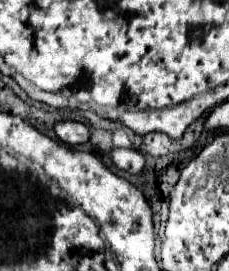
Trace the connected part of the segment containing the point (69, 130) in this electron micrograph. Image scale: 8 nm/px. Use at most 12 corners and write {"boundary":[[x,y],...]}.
{"boundary":[[80,122],[56,124],[58,138],[70,146],[86,144],[90,130]]}

